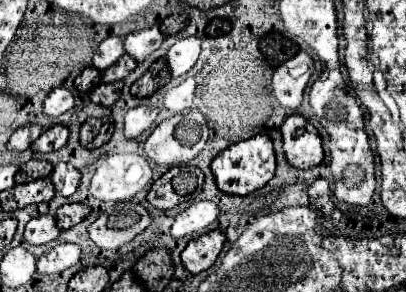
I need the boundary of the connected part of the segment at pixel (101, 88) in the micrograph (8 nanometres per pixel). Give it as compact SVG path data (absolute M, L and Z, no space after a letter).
M113 82L113 84L99 84L91 94L91 102L99 104L99 106L111 106L117 102L119 94L121 94L121 86L123 82Z

